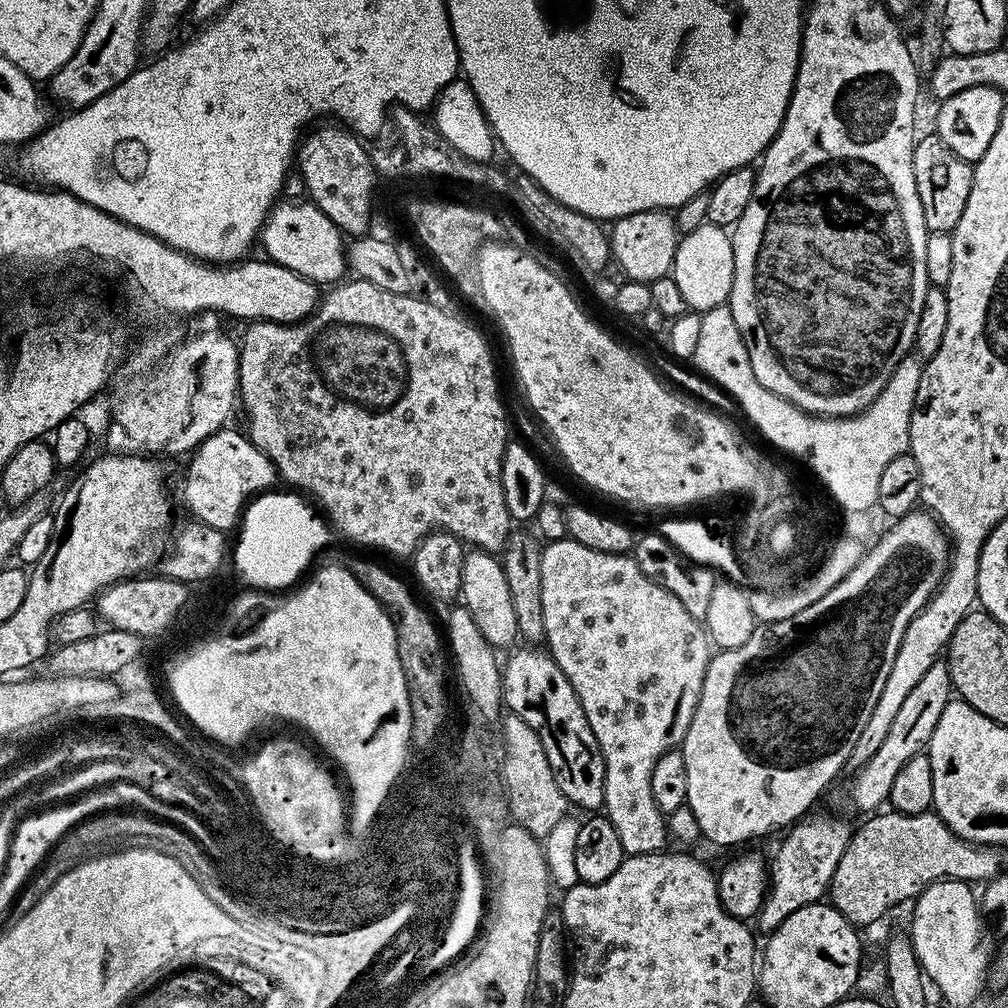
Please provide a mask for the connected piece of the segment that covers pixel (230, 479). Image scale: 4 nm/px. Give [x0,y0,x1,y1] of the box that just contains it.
[184,426,278,533]

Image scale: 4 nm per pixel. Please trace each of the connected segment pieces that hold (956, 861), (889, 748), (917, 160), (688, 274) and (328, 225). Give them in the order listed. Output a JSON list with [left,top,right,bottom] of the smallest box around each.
[[828,810,1005,930],[852,662,954,814],[912,134,973,234],[670,222,733,314],[258,202,346,286]]

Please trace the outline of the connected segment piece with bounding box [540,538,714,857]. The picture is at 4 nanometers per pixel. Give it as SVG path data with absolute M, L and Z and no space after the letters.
M565 538L543 545L542 618L546 618L547 651L562 674L574 686L582 702L586 722L598 738L604 762L603 815L618 830L625 857L661 851L670 840L665 813L654 802L650 778L662 754L679 749L690 730L708 662L714 655L707 631L699 620L690 618L682 602L652 584L631 555L606 554Z

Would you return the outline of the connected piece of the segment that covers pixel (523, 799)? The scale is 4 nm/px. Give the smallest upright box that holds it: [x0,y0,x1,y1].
[502,713,570,840]

